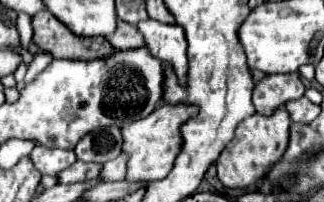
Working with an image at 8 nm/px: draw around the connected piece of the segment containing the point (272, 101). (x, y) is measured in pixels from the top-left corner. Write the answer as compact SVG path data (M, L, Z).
M268 75L254 89L254 107L260 115L274 115L276 109L284 107L288 101L304 95L304 83L300 75Z

